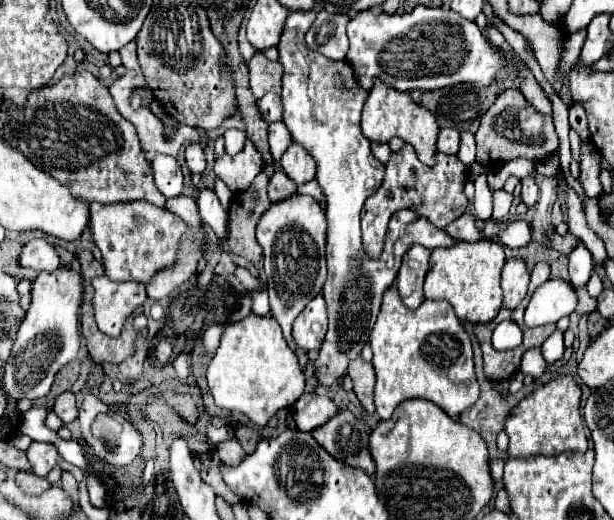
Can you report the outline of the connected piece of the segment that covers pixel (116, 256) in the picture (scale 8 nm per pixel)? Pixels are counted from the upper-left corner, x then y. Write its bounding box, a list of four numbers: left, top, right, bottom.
[90,201,188,283]

